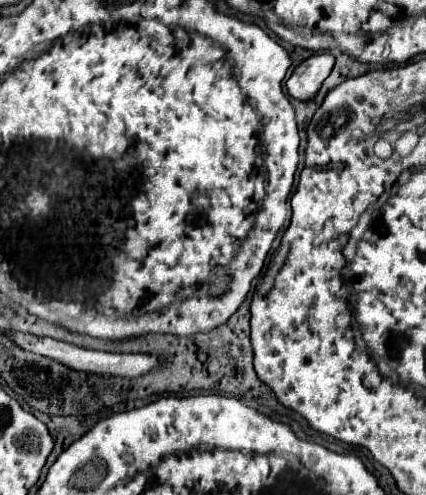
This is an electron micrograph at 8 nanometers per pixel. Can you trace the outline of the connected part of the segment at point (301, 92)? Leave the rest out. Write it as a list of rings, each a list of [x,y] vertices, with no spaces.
[[[330,53],[312,55],[298,69],[294,69],[294,75],[286,81],[288,93],[300,101],[312,99],[318,93],[322,81],[330,75],[332,67],[334,67],[334,57]]]

